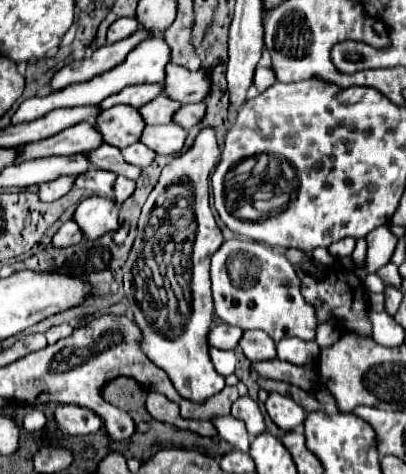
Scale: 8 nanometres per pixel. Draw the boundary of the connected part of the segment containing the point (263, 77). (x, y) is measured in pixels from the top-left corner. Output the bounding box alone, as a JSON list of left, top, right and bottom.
[255,65,275,93]

